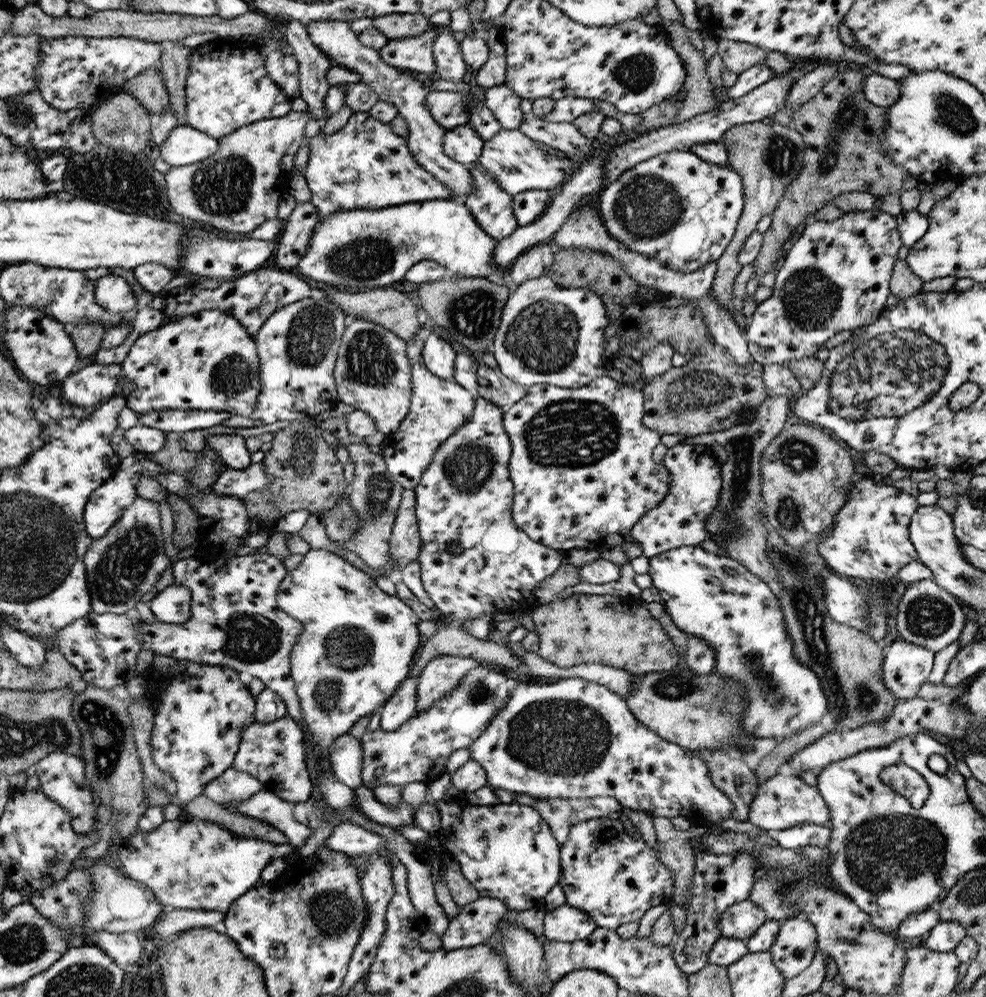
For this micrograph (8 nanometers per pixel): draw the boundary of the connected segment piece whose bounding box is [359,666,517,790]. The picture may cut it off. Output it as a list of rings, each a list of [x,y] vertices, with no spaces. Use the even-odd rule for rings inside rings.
[[[486,666],[470,671],[461,684],[435,702],[429,710],[409,718],[394,732],[377,729],[366,731],[359,741],[363,748],[362,785],[373,790],[386,784],[390,786],[411,783],[431,784],[446,773],[446,761],[455,750],[469,748],[480,738],[495,717],[509,702],[516,681],[504,674],[492,672]]]

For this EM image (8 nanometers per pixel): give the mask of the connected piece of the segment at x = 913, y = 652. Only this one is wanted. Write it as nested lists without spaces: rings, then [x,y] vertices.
[[[894,641],[883,655],[885,687],[900,700],[916,697],[933,669],[935,652],[910,641]]]

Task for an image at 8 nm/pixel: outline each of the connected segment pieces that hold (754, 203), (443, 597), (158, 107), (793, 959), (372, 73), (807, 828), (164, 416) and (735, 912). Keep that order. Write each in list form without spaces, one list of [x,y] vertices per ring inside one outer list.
[[[763,121],[737,124],[727,128],[721,138],[727,147],[729,165],[741,176],[744,193],[743,211],[734,238],[727,246],[726,252],[723,252],[716,261],[717,271],[712,286],[712,297],[732,314],[732,310],[730,310],[732,289],[734,289],[734,281],[743,267],[739,261],[739,252],[742,250],[745,240],[756,230],[756,224],[760,222],[760,218],[772,214],[784,191],[798,176],[804,164],[805,140],[802,133],[798,132],[793,125],[766,124]]]
[[[474,395],[475,398],[475,411],[473,416],[466,421],[462,429],[454,433],[445,444],[439,446],[437,454],[429,470],[423,474],[419,486],[416,488],[416,515],[420,524],[420,537],[422,540],[422,547],[419,558],[417,559],[418,565],[421,569],[421,581],[425,591],[428,593],[430,600],[434,606],[449,620],[452,627],[465,630],[465,624],[482,616],[483,614],[496,615],[497,612],[512,610],[517,613],[523,613],[532,608],[532,602],[535,600],[534,589],[539,582],[542,582],[548,576],[552,576],[556,570],[562,566],[562,556],[564,552],[552,550],[543,544],[534,542],[518,525],[513,521],[513,496],[514,487],[510,478],[508,470],[509,460],[511,457],[511,442],[506,430],[504,428],[504,415],[502,409],[497,404],[492,404],[486,400],[484,396]]]
[[[150,68],[135,78],[126,81],[122,91],[138,98],[150,114],[161,114],[169,108],[169,90],[161,83],[159,71]]]
[[[800,917],[782,921],[769,951],[786,981],[798,976],[819,951],[814,925]]]
[[[319,20],[307,24],[307,33],[311,41],[330,58],[333,64],[349,68],[360,75],[361,82],[380,94],[380,100],[395,104],[399,114],[410,128],[407,145],[411,155],[417,158],[419,165],[428,169],[439,181],[451,188],[451,198],[470,194],[474,183],[468,166],[452,160],[443,149],[443,138],[446,128],[440,126],[433,114],[430,114],[425,103],[429,90],[424,82],[408,72],[402,72],[380,58],[379,52],[364,46],[350,30],[350,22],[345,20]]]
[[[797,824],[797,826],[774,832],[774,838],[781,848],[799,849],[805,846],[816,846],[820,849],[828,847],[830,826],[818,824]]]
[[[164,409],[140,415],[140,425],[164,433],[180,433],[207,429],[222,424],[234,414],[219,410],[174,410]]]
[[[750,900],[734,904],[718,920],[722,936],[748,940],[766,921],[766,914]]]

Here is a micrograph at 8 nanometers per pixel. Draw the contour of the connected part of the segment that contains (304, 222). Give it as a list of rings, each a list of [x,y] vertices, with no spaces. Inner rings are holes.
[[[311,201],[296,204],[288,224],[282,231],[280,246],[268,264],[282,270],[296,267],[305,255],[313,228],[317,224],[319,224],[317,210]]]

